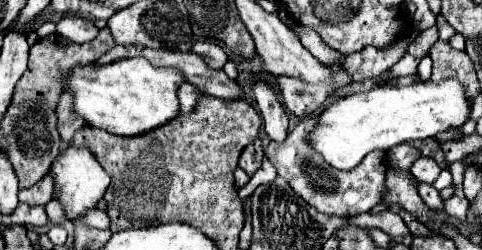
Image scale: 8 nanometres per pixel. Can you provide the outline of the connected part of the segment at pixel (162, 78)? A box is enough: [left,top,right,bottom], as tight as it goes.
[64,58,184,136]

